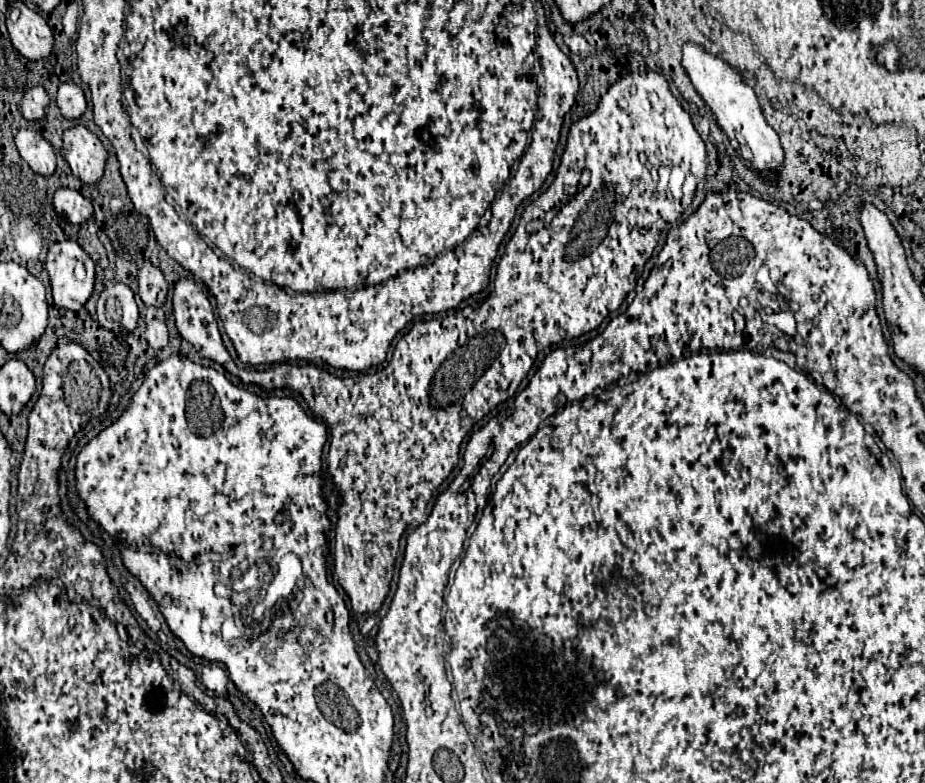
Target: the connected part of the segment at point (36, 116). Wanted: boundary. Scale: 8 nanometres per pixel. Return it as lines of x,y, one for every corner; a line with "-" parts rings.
33,86
25,92
23,102
21,102
21,114
27,120
41,120
47,112
49,106
49,96
43,86

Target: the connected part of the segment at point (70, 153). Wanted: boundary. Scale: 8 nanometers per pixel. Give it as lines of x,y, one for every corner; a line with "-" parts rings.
77,124
63,132
63,154
81,182
95,184
103,176
107,150
87,126

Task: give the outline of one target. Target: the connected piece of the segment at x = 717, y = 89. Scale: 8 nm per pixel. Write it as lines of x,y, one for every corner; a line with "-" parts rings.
685,42
683,44
683,68
687,70
695,90
711,108
717,118
719,128
729,136
733,148
739,152
741,160
755,170
771,170
777,172
783,164
783,148
777,132
765,122
763,110
753,88
745,82
743,74
725,62
723,58
705,50
703,44

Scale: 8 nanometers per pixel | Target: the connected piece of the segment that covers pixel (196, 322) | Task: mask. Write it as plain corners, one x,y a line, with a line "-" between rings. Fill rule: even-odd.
191,278
177,280
177,284
173,288
173,314
175,314
175,326
177,326
179,334
181,334
181,338
185,338
189,344
193,344
195,350
203,358
209,358
209,360
221,364
227,372
239,376
239,368
231,360
229,352
223,350
225,346
223,346
221,334
219,334
219,328
217,328
217,320
215,320
215,314
213,314
213,306
211,306
209,298
205,296
205,292
197,286
195,280
191,280

